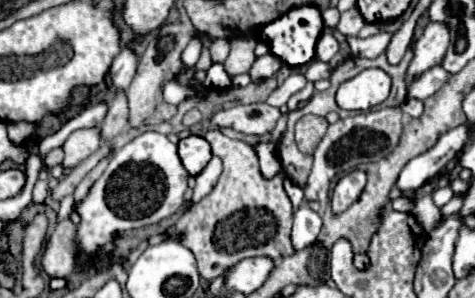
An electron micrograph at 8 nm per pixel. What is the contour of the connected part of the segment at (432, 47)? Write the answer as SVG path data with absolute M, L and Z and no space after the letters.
M430 22L424 34L414 44L414 58L408 68L408 82L412 82L416 74L422 74L424 70L440 64L442 56L446 54L448 42L450 28L444 22Z

